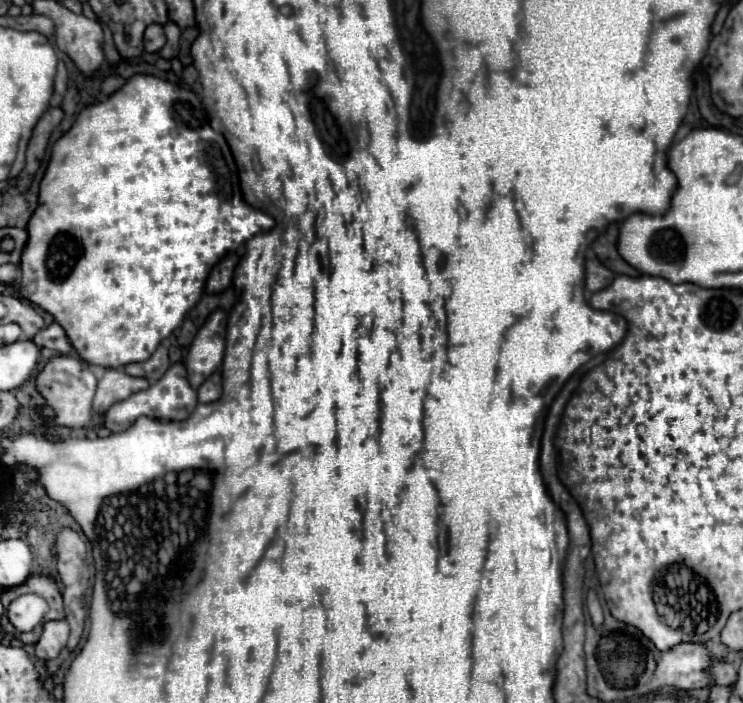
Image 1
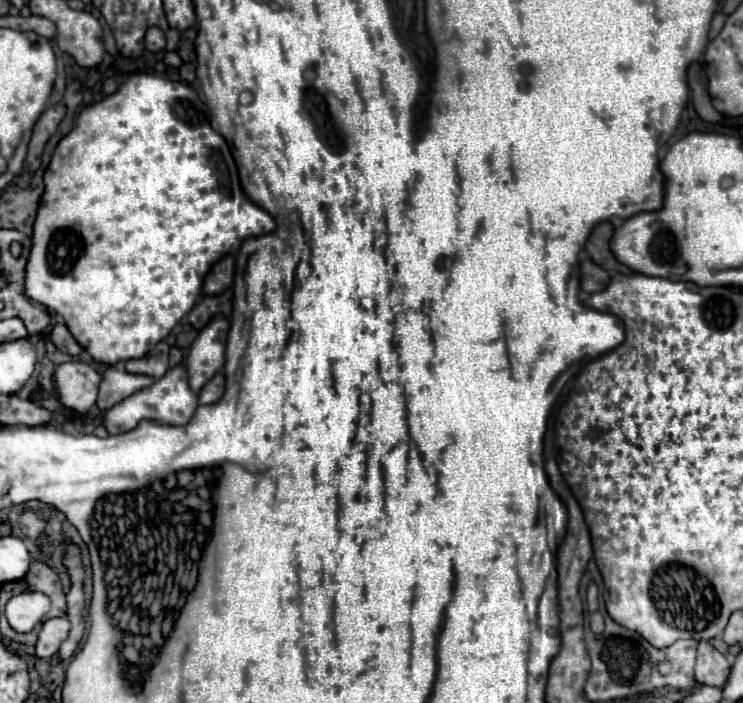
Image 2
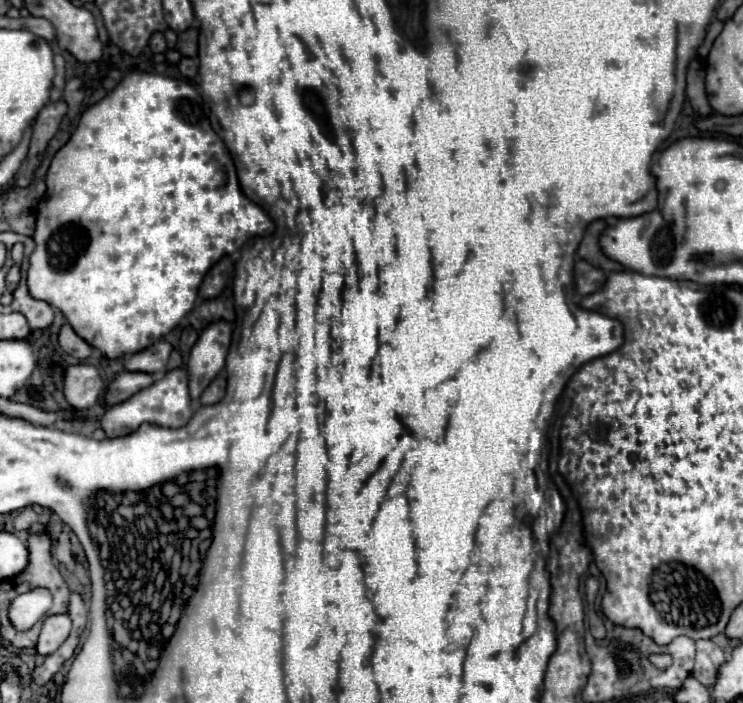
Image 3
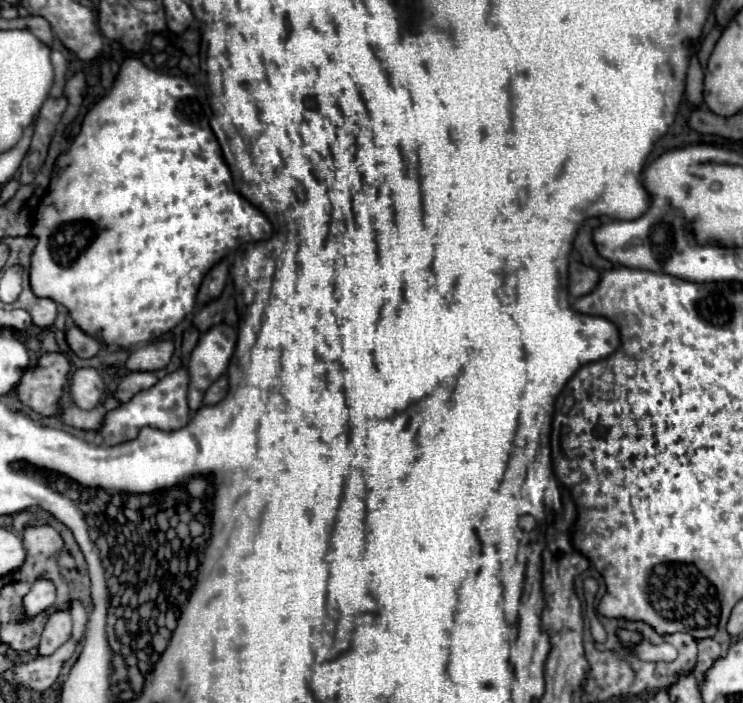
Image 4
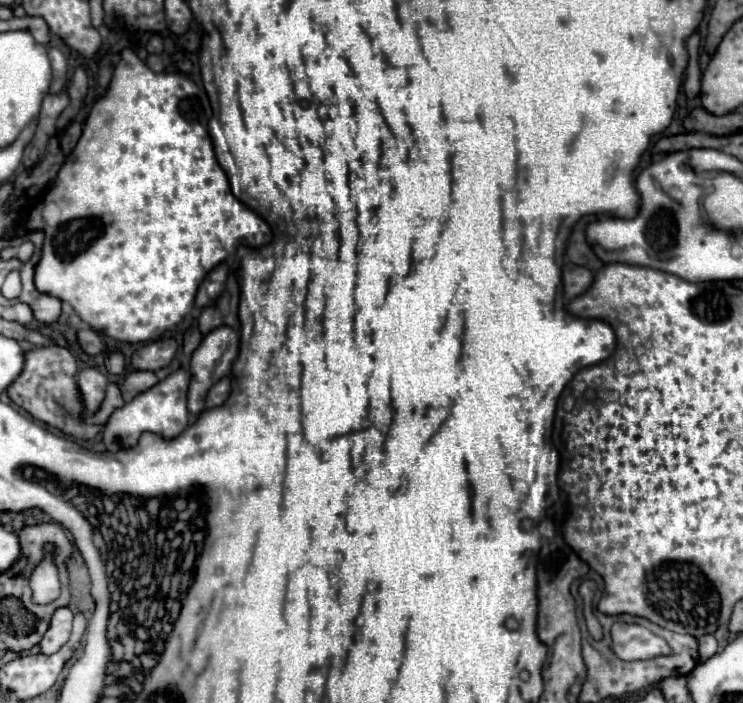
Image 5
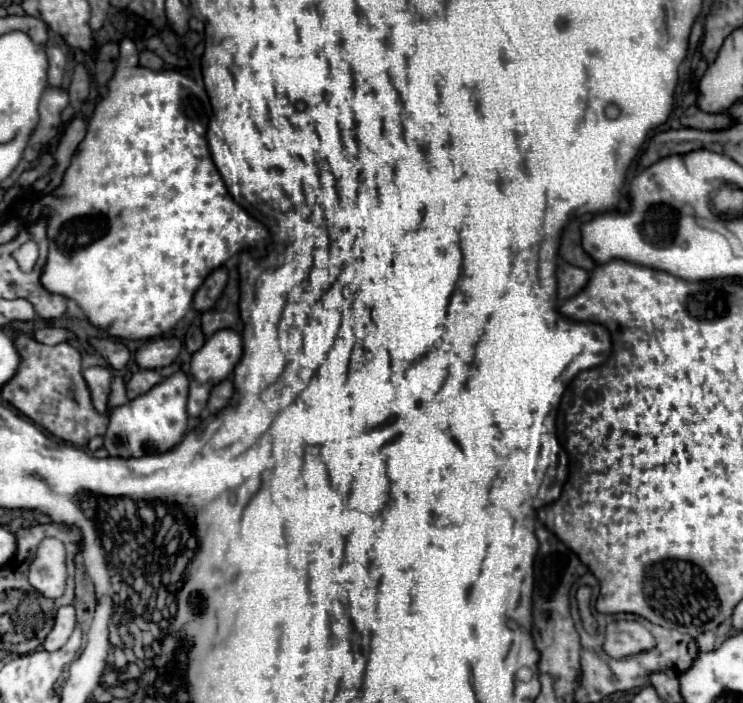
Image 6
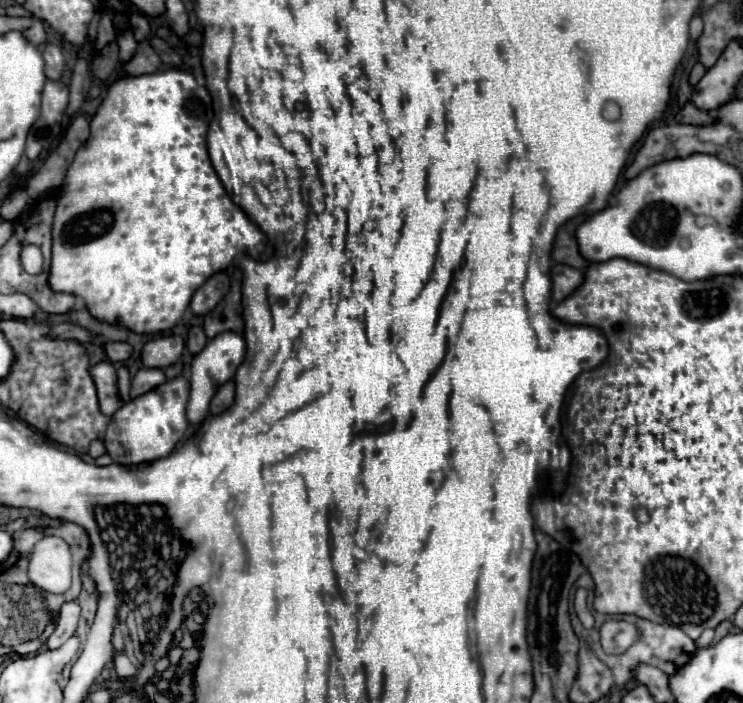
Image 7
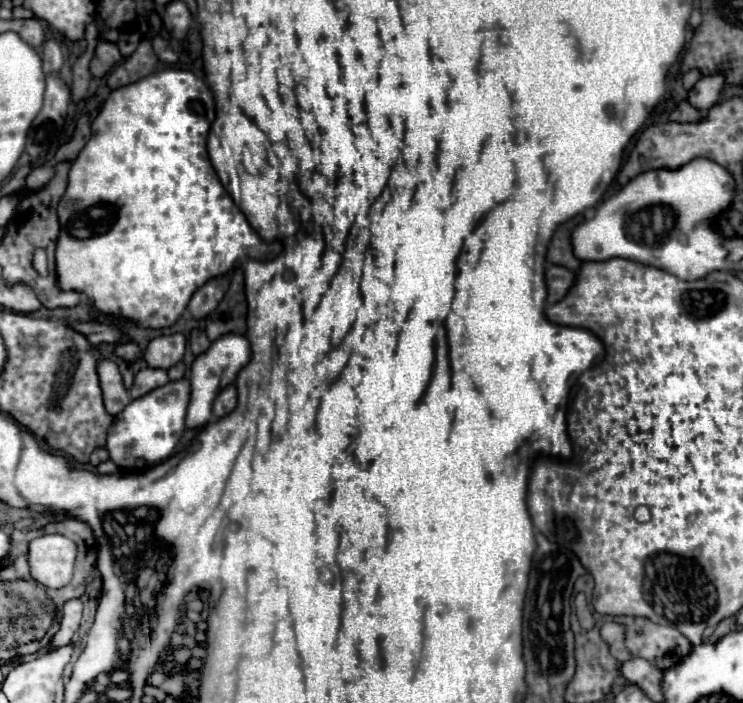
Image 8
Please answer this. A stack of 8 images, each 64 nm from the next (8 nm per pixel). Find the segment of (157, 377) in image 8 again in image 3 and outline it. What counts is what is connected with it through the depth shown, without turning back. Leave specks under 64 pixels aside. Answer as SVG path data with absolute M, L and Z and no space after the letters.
M118 372L104 394L104 402L106 406L114 406L120 404L124 400L128 400L132 394L136 394L138 390L150 386L154 382L154 376L144 374L144 372Z

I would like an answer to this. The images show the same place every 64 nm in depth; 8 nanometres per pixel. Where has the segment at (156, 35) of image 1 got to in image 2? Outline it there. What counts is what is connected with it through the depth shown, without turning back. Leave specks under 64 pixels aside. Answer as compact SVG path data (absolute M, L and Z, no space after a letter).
M156 26L148 28L144 42L146 42L146 50L150 50L150 52L160 52L160 50L166 46L164 32L162 32L160 28L156 28Z

